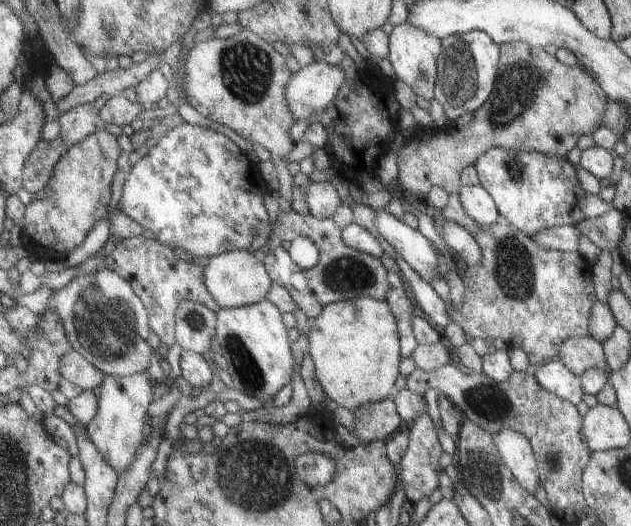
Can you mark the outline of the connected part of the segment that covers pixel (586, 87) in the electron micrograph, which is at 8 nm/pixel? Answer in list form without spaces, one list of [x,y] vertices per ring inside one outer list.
[[[522,41],[505,42],[500,44],[500,47],[501,57],[497,65],[493,93],[485,105],[473,112],[473,119],[461,127],[461,131],[457,130],[457,135],[453,135],[449,143],[437,137],[435,153],[433,153],[434,131],[431,127],[419,127],[412,138],[398,150],[401,190],[425,197],[431,187],[439,186],[449,193],[458,193],[461,186],[461,171],[473,165],[491,147],[504,147],[513,151],[537,151],[537,153],[559,159],[559,157],[566,157],[567,153],[577,145],[581,136],[592,134],[601,126],[608,97],[599,83],[579,64],[565,65],[547,53],[544,47],[535,47]]]

